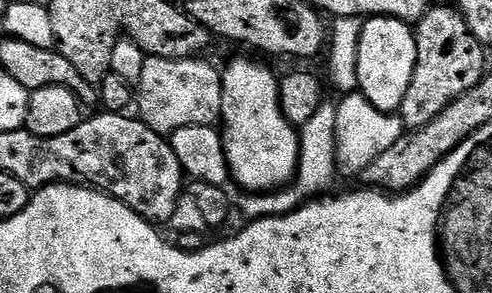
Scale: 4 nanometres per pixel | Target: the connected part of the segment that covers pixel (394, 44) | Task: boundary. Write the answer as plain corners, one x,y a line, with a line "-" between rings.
371,16
363,22
363,31
359,41
359,59
357,72
359,73
358,89
368,98
374,109
395,114
405,100
405,92
409,92
409,82
413,80
413,68
417,68
417,40
412,23
402,22
399,18
385,18

